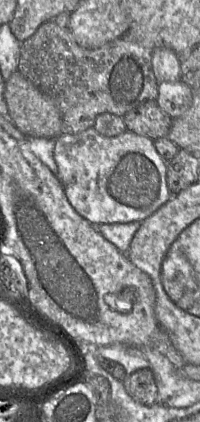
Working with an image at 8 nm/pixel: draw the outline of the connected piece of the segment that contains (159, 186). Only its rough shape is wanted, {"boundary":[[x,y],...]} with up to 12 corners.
{"boundary":[[91,127],[55,140],[91,224],[142,222],[173,195],[154,140]]}

